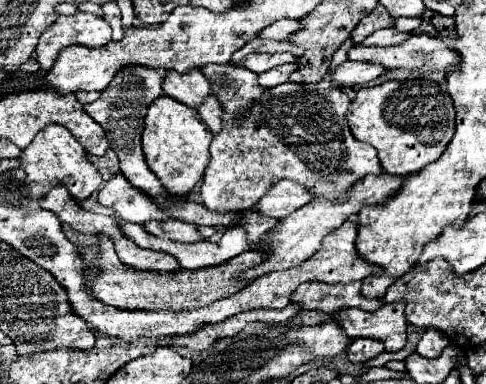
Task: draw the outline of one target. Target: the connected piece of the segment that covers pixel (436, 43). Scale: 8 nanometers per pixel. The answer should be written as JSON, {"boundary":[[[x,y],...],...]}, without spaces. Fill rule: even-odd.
{"boundary":[[[413,34],[409,40],[397,46],[351,46],[347,52],[349,60],[367,60],[367,62],[377,62],[387,66],[389,70],[393,68],[409,68],[409,70],[453,70],[459,64],[457,52],[449,50],[443,42],[441,36],[425,36],[425,34]]]}

